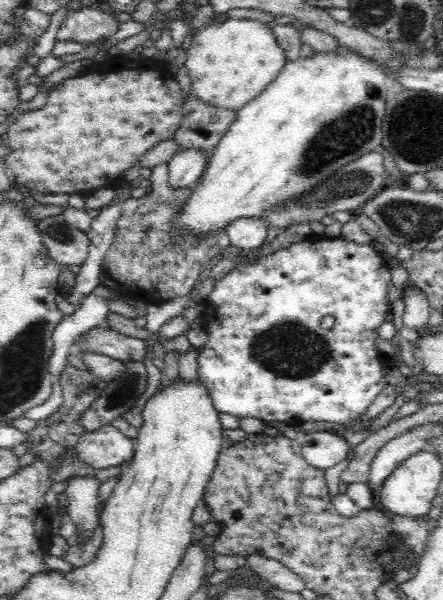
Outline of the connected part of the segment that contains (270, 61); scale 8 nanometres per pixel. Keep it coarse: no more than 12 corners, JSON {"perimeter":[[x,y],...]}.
{"perimeter":[[224,18],[185,46],[191,91],[239,110],[287,63],[266,22]]}

